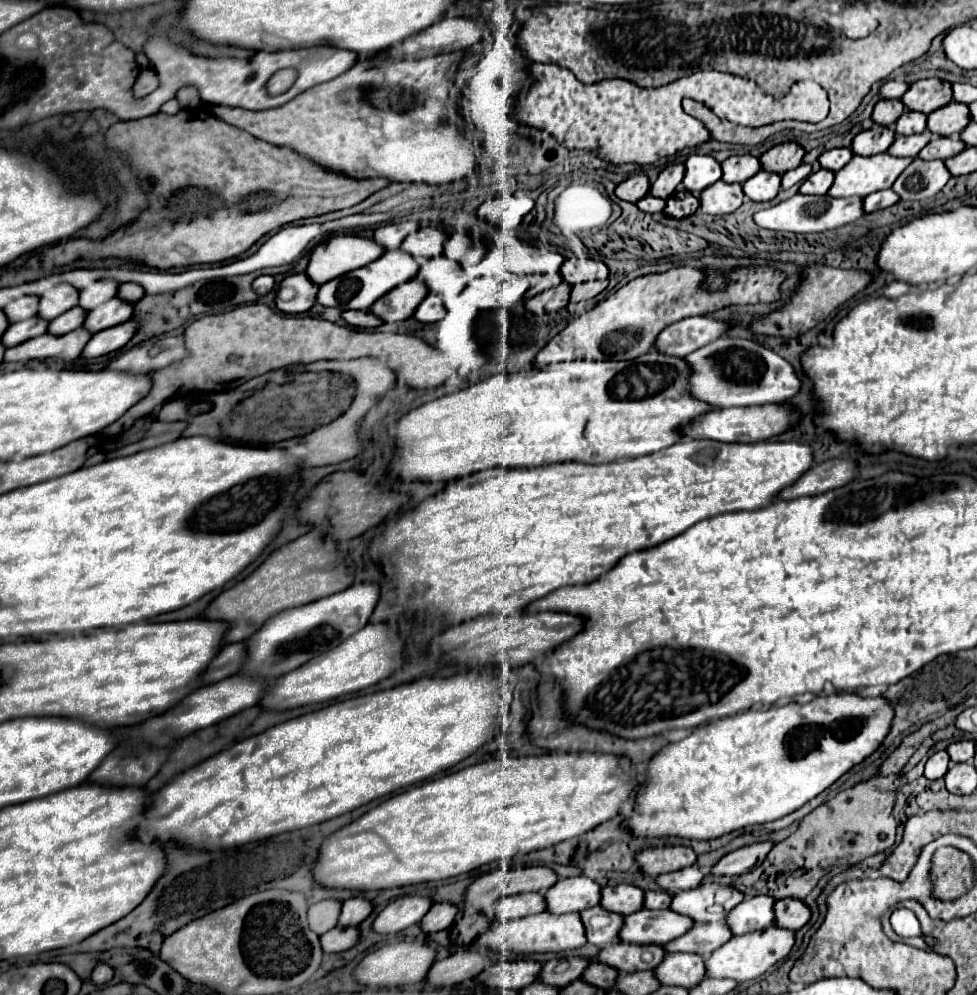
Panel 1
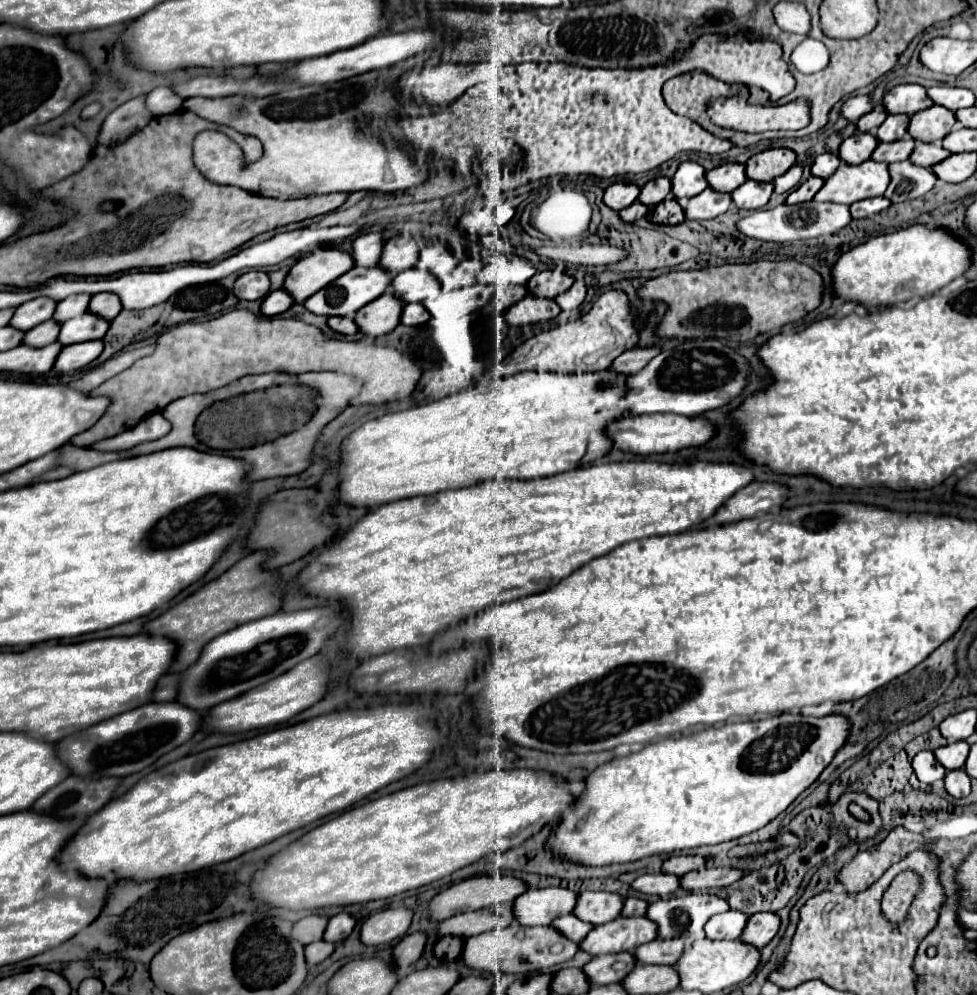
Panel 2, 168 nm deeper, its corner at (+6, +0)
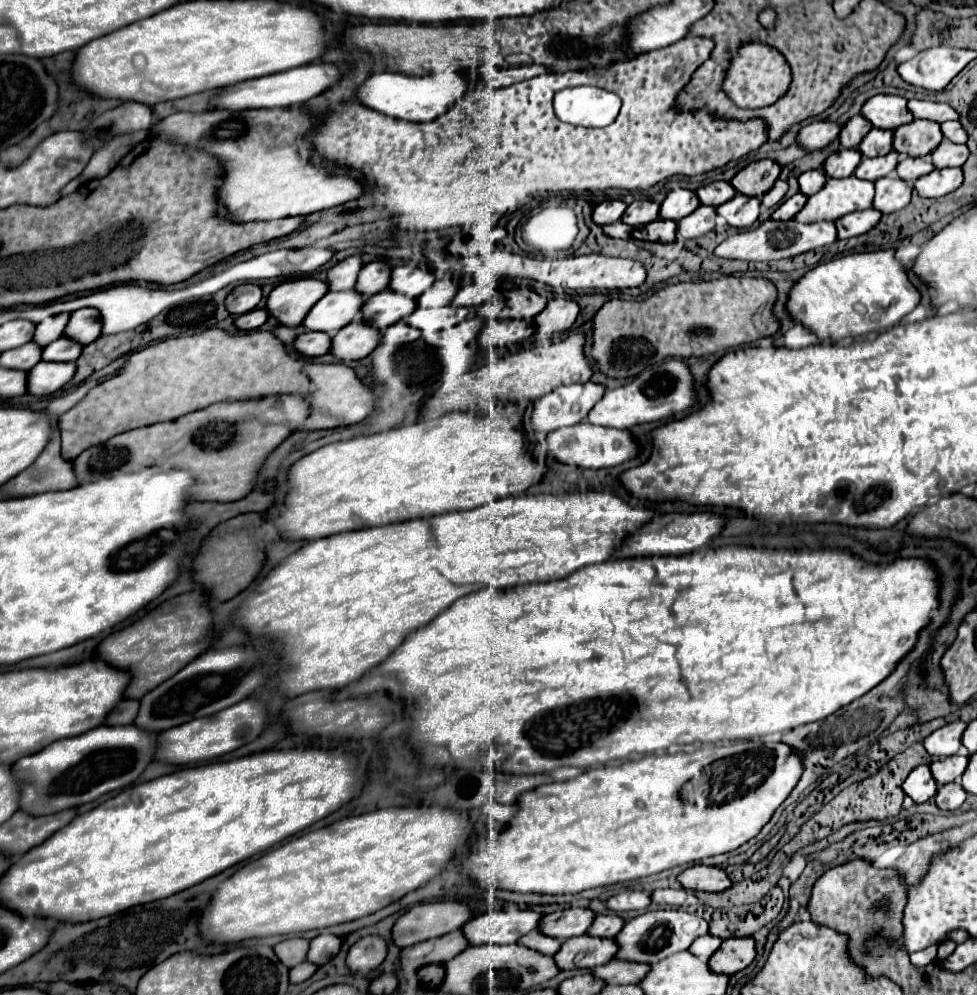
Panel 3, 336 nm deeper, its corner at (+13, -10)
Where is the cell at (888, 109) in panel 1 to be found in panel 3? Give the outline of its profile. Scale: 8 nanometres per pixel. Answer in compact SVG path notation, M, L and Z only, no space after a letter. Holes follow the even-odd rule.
M856 115L856 117L852 117L852 119L842 127L838 139L840 139L842 147L846 147L846 149L858 149L860 141L868 135L870 129L872 129L872 125L868 123L868 119L864 119L862 115Z

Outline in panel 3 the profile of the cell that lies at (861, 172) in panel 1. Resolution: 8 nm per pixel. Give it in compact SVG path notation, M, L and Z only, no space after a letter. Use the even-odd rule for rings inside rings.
M856 175L844 179L826 179L826 187L820 189L816 195L808 197L804 209L796 215L800 223L812 221L836 221L846 213L858 209L870 209L874 199L874 183L866 179L858 179Z

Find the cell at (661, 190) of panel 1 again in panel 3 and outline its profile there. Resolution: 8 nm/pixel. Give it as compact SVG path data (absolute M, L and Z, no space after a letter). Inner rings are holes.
M640 199L628 205L626 213L622 215L622 221L630 227L638 227L644 223L652 223L656 217L660 217L660 203L652 199Z

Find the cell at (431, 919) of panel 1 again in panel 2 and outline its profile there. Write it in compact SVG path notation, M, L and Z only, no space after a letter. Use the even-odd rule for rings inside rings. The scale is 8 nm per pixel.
M415 933L415 935L403 937L401 943L393 949L395 965L399 969L407 969L409 965L413 965L421 957L423 945L425 945L425 935L423 933Z

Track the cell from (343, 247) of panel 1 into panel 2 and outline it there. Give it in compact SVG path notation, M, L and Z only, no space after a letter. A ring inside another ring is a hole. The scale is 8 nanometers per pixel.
M317 249L291 267L283 287L291 293L295 303L303 303L311 293L327 287L351 267L353 257L349 253L339 249Z

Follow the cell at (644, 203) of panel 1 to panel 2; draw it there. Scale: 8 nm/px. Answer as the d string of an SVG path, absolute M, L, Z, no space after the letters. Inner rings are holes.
M635 201L633 205L629 205L627 209L623 209L623 211L619 211L619 217L623 219L623 221L627 221L627 223L633 223L633 221L637 221L637 219L641 219L643 215L647 213L647 207L643 205L643 203L639 203L639 201Z

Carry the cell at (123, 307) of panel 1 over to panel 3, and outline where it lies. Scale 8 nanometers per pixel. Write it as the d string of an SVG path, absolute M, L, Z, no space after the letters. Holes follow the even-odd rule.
M62 335L56 341L52 341L48 347L44 347L44 361L76 361L82 353L84 345L80 345L78 341Z

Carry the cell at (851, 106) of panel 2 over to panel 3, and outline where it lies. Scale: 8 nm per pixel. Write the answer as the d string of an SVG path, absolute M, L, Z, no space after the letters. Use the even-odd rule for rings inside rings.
M818 121L802 127L798 141L808 149L820 149L826 147L830 141L834 141L842 131L842 125L836 121Z

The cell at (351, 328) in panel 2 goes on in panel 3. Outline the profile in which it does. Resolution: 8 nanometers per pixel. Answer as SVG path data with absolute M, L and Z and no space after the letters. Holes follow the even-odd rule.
M318 331L302 333L302 335L298 335L294 347L296 347L302 355L318 357L318 355L330 353L330 349L332 349L332 337L330 337L328 333L318 333Z

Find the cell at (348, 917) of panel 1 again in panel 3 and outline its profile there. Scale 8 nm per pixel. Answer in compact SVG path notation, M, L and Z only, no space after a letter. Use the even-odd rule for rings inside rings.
M318 935L310 941L308 961L316 963L316 965L324 965L340 951L340 945L342 945L342 941L336 935Z

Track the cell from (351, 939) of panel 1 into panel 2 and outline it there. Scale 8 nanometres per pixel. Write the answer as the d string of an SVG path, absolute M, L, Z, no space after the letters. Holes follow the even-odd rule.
M317 941L305 947L305 957L307 957L307 965L317 965L323 959L327 959L333 953L335 945L327 943L327 941Z

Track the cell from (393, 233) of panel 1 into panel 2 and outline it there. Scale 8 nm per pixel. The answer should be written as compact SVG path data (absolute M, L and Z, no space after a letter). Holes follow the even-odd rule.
M367 233L353 241L355 265L377 265L384 241L380 233Z

